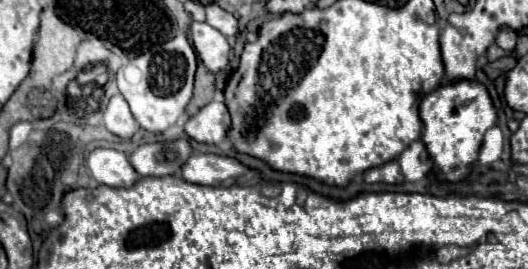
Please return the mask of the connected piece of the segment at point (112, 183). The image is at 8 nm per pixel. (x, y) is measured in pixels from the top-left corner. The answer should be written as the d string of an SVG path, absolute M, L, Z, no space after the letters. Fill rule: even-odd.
M95 149L87 157L87 169L97 183L109 187L133 187L139 179L127 155L115 149Z

